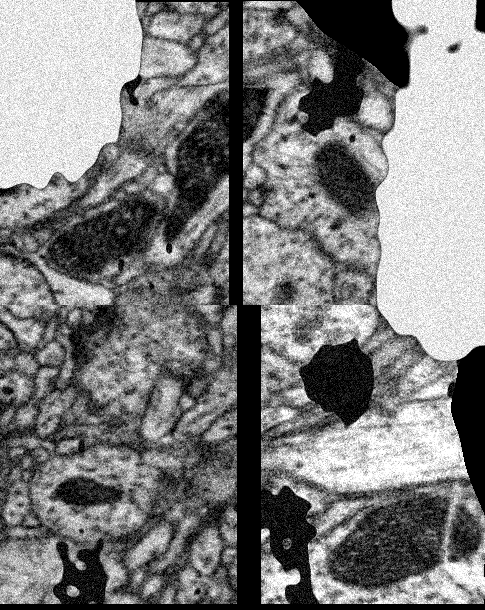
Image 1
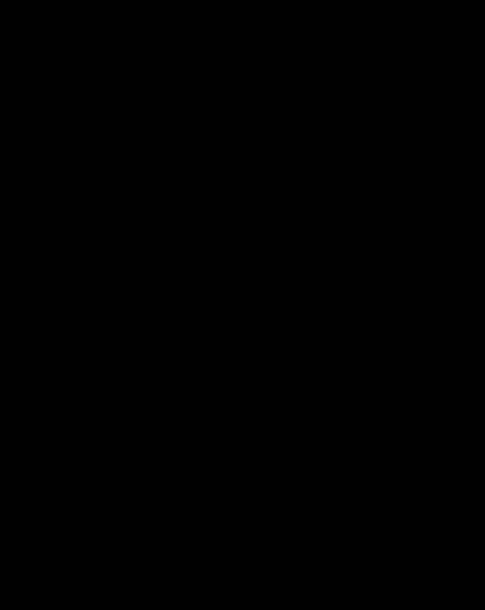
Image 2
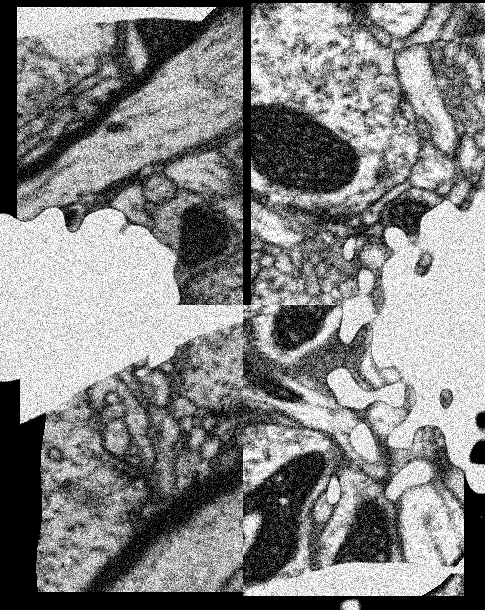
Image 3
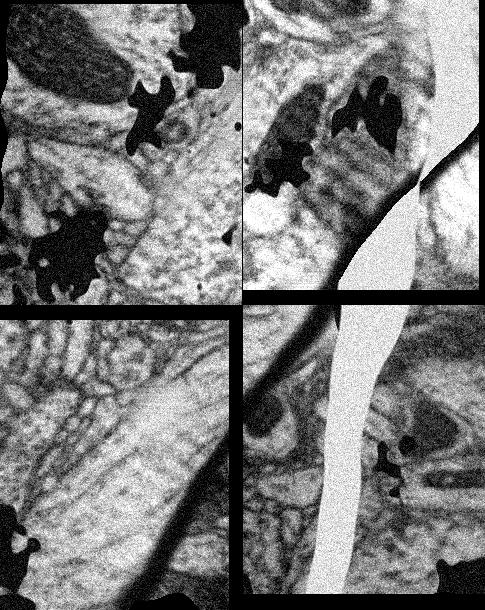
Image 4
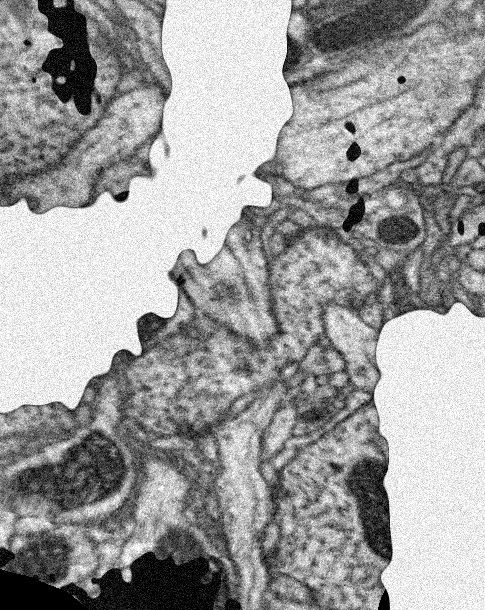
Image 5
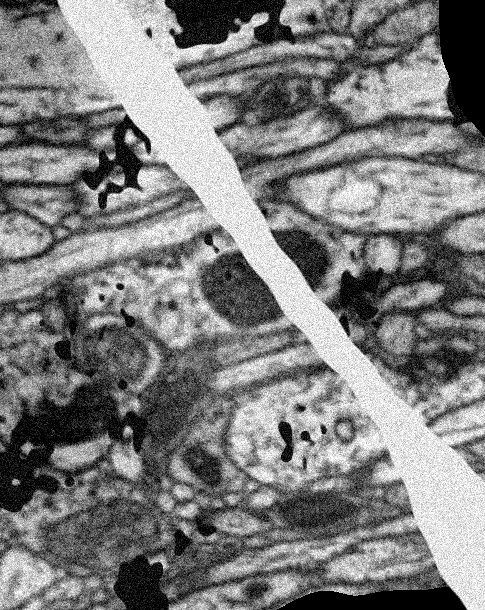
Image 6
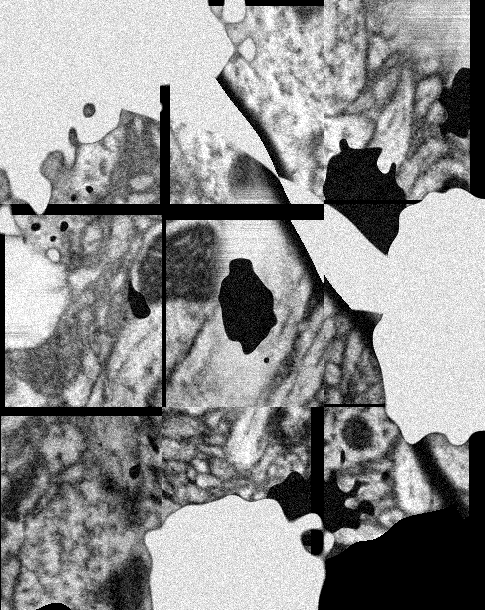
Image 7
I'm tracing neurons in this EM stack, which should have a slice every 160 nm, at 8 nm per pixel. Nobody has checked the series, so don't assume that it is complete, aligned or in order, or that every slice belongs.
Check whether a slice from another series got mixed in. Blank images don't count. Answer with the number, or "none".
6

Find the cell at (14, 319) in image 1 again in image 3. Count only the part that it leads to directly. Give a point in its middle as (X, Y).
(155, 387)

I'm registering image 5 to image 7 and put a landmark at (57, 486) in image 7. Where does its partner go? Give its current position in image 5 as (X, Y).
(273, 523)

